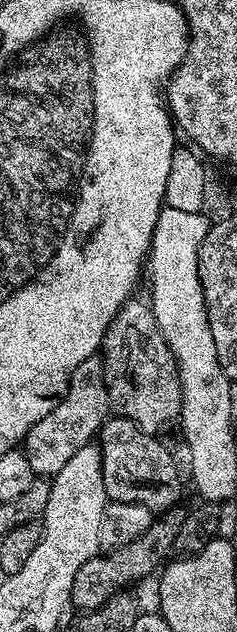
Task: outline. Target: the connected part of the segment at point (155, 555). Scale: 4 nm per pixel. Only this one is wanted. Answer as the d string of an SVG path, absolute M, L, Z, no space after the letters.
M171 508L150 525L144 536L136 536L132 544L122 546L118 550L99 552L88 560L88 564L80 564L76 580L72 580L71 603L75 607L78 605L78 610L82 612L100 609L115 593L125 591L130 586L129 582L138 582L141 578L148 577L150 573L153 575L171 557L176 532L180 532L183 517L183 511Z

